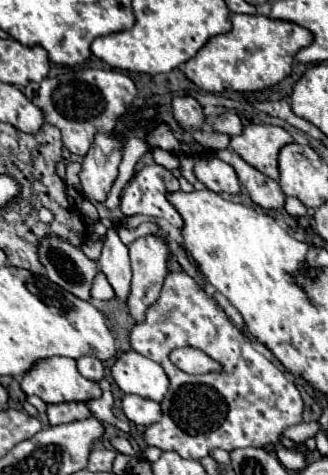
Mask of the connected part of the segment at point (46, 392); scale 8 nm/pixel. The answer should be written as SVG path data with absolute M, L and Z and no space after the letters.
M49 357L35 363L35 367L23 375L21 389L27 395L41 397L45 403L89 401L101 397L99 385L85 379L69 357Z

